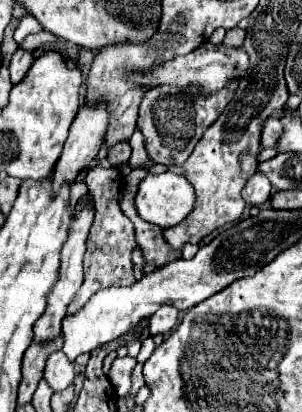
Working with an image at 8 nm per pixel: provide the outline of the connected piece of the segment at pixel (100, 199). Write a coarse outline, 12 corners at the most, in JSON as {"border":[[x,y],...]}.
{"border":[[118,167],[86,175],[96,207],[76,313],[100,287],[132,285],[134,225]]}

